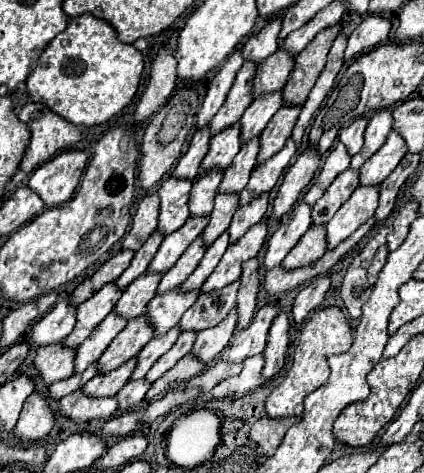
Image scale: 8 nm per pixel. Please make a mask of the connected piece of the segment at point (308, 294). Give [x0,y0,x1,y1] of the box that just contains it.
[292,276,330,324]

